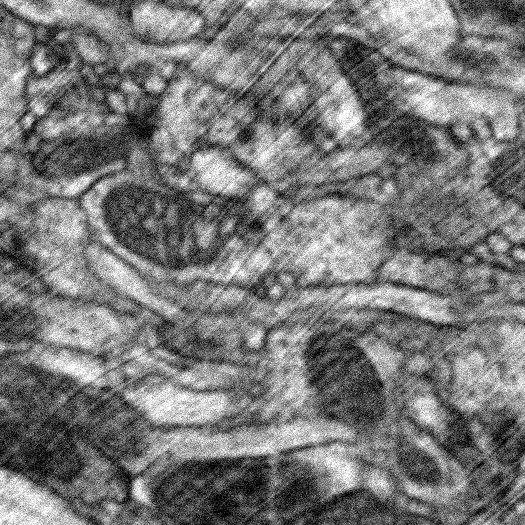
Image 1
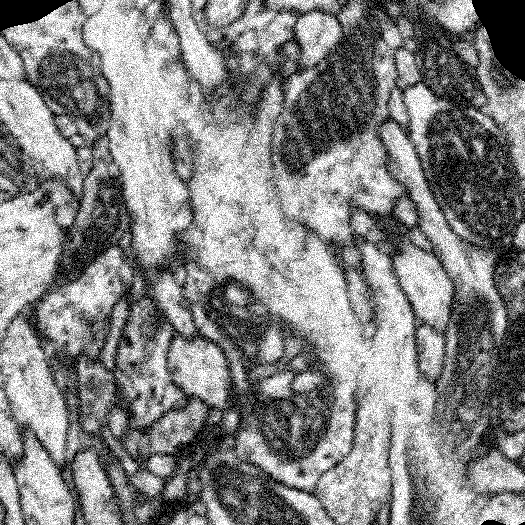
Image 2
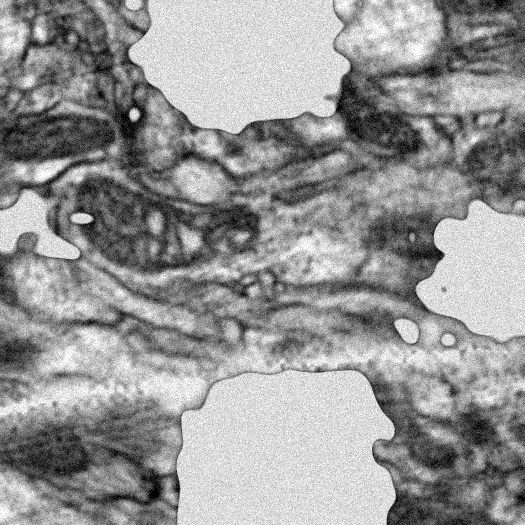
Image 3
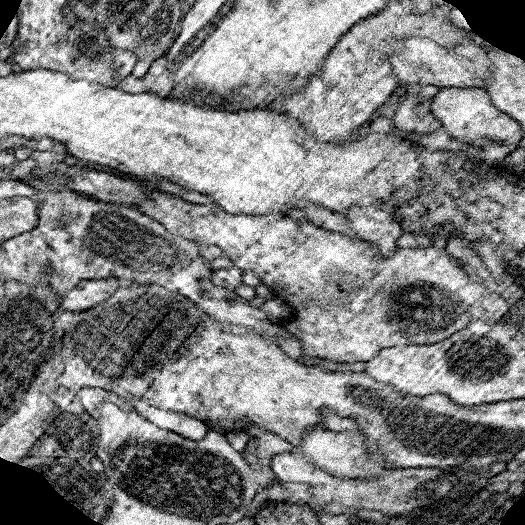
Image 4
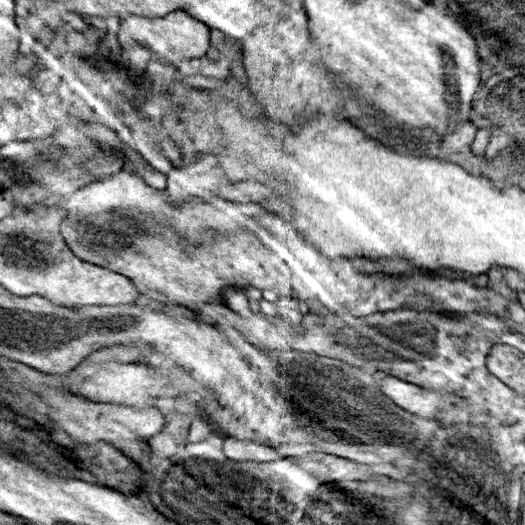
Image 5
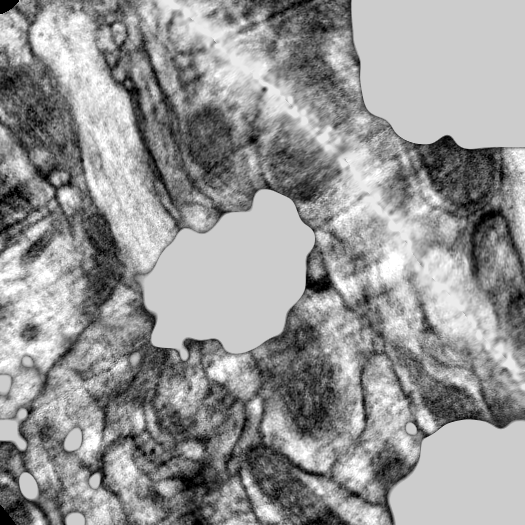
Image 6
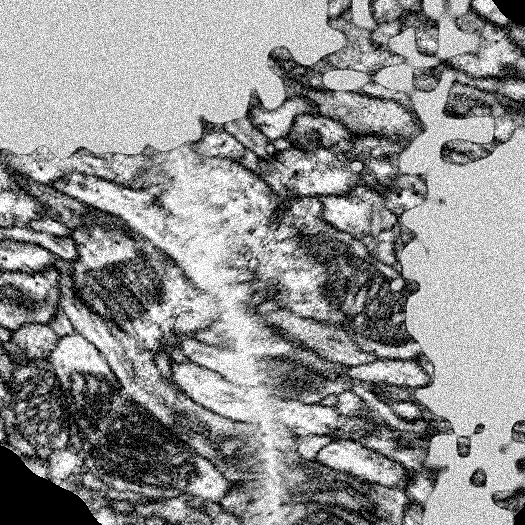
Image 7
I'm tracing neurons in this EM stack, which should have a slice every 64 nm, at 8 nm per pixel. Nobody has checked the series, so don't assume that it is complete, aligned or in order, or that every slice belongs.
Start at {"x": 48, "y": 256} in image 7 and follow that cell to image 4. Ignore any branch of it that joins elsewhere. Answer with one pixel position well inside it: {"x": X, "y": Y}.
{"x": 91, "y": 293}

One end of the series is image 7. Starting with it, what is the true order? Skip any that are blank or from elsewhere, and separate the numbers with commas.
7, 1, 3, 2, 6, 5, 4

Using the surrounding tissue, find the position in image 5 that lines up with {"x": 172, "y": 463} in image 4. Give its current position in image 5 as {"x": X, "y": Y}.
{"x": 235, "y": 491}

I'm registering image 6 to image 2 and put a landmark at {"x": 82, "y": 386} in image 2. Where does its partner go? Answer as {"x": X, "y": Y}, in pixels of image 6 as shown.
{"x": 121, "y": 399}

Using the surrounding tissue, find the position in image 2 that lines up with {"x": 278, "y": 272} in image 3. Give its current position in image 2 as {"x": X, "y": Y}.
{"x": 246, "y": 232}

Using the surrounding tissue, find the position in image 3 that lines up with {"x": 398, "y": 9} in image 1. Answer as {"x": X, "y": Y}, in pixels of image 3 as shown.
{"x": 374, "y": 22}

